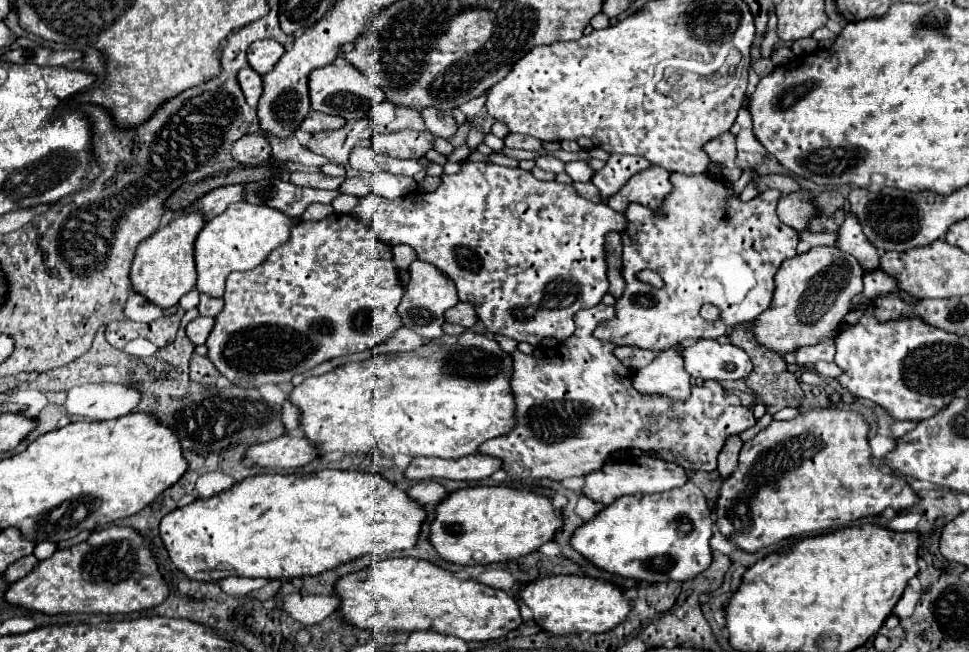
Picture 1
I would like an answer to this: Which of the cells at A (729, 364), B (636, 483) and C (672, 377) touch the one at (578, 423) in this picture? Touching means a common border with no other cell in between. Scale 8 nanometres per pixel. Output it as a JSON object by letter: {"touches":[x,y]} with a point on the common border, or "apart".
{"A":{"touches":[709,379]},"B":{"touches":[667,461]},"C":{"touches":[659,394]}}

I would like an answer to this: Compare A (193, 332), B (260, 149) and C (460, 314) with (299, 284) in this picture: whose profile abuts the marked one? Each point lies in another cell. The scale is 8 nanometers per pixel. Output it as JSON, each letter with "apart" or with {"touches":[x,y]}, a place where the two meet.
{"A":{"touches":[211,331]},"B":"apart","C":"apart"}

